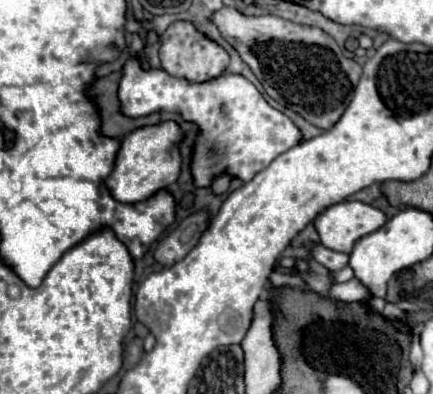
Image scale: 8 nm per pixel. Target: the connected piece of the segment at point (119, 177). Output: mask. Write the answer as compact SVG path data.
M162 121L158 125L148 125L134 129L122 139L122 147L116 155L116 165L106 185L112 191L114 199L122 203L138 203L148 199L160 189L172 185L182 169L180 143L184 139L182 127L176 121Z

